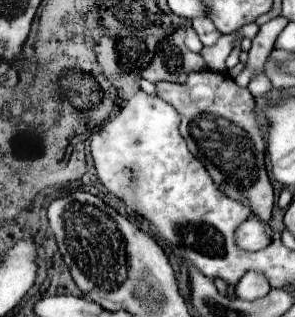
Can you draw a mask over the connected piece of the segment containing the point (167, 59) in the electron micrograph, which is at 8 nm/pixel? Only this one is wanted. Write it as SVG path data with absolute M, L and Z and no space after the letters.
M177 29L169 39L159 43L157 51L153 63L141 73L141 77L151 83L183 83L191 71L207 71L203 57L187 49L185 29Z

